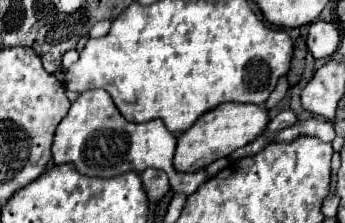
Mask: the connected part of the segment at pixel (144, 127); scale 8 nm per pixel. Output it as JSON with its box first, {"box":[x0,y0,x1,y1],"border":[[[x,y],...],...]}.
{"box":[53,89,207,195],"border":[[[91,89],[77,97],[67,117],[59,123],[53,141],[53,161],[57,165],[73,163],[77,171],[91,177],[115,177],[125,171],[141,173],[147,167],[155,167],[167,171],[172,191],[191,195],[207,179],[207,175],[203,169],[194,173],[175,171],[171,163],[175,145],[175,135],[165,127],[161,119],[131,123],[117,111],[111,95],[105,89]]]}

